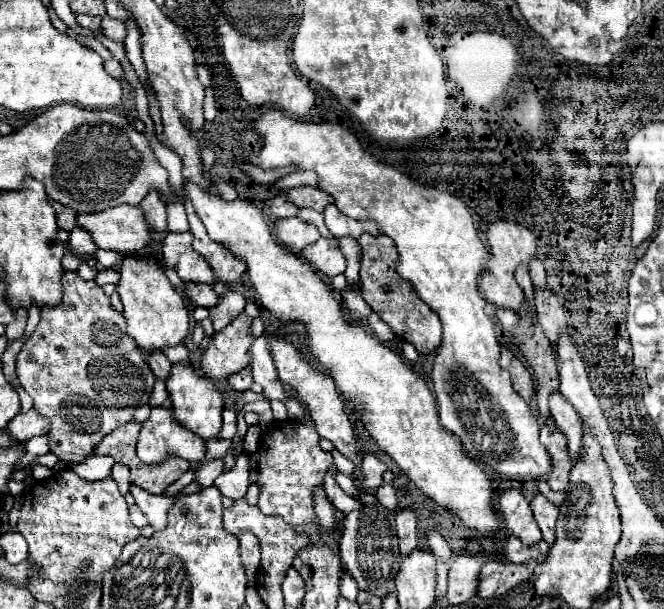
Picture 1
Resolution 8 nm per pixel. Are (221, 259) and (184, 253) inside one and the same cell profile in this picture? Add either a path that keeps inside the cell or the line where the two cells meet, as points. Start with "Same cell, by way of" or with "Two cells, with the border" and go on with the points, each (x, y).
Two cells, with the border (189, 231), (193, 234), (192, 246), (212, 267), (215, 282)

